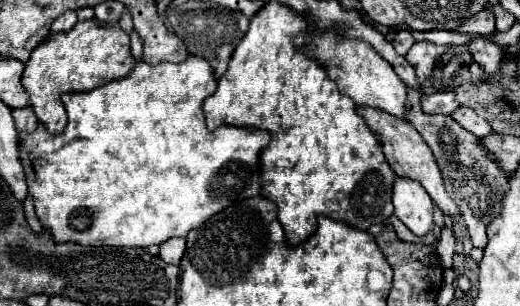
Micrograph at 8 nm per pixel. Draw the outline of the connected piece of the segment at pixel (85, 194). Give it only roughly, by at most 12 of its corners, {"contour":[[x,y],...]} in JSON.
{"contour":[[208,61],[66,93],[20,133],[56,243],[150,247],[260,193]]}

